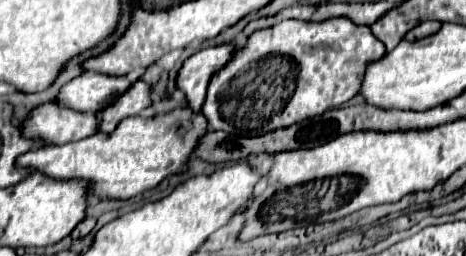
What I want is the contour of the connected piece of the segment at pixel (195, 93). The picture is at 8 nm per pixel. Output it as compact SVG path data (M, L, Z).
M231 44L201 50L187 58L181 66L177 74L177 88L185 94L187 106L193 112L201 112L211 72L227 64L227 56L231 56Z

